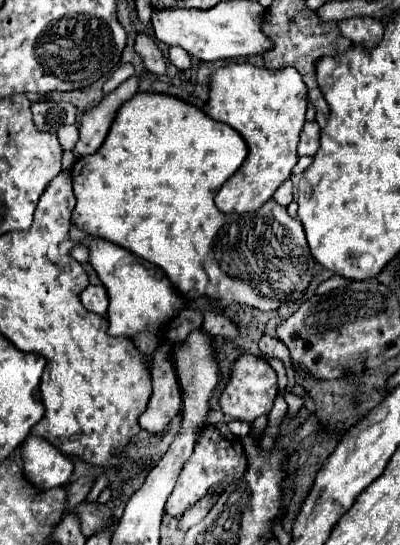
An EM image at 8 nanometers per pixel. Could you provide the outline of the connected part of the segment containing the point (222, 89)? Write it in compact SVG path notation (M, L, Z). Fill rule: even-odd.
M229 64L211 76L209 102L203 108L213 120L235 128L249 146L249 156L243 166L221 186L215 196L215 206L225 212L249 214L259 210L273 192L291 176L297 164L299 132L305 124L307 88L297 70L285 68L271 72L253 64Z

